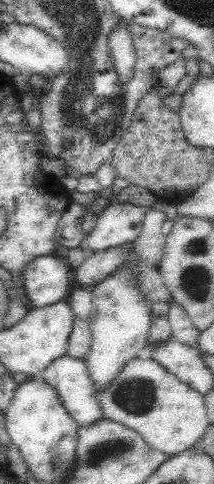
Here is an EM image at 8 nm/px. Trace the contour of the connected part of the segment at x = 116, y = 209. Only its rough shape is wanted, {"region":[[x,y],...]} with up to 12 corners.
{"region":[[108,205],[78,247],[96,252],[134,242],[146,211]]}

